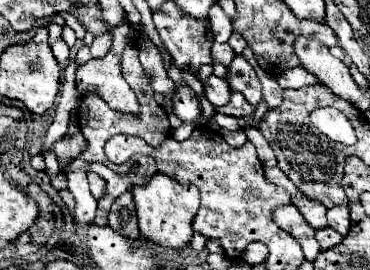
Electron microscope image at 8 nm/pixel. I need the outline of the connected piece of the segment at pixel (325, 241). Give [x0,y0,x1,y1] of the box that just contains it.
[316,228,342,250]

